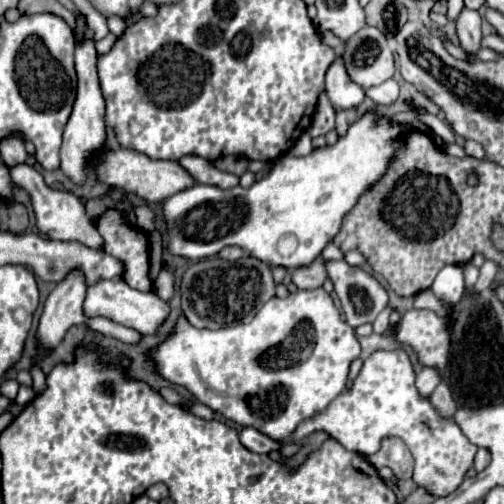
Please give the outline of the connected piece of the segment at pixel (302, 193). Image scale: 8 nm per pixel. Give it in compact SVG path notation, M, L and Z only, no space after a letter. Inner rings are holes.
M368 110L354 124L350 124L348 132L340 136L336 144L316 148L304 158L296 158L290 154L282 156L280 162L274 162L272 170L250 188L234 186L222 190L216 186L194 184L164 200L162 214L170 234L168 248L176 256L202 260L208 256L216 256L224 246L240 246L250 256L270 266L282 266L288 270L310 266L322 254L326 244L332 242L334 236L340 232L344 216L354 208L358 198L386 174L396 148L404 144L406 132L406 126L392 122L388 116L382 116L374 110Z

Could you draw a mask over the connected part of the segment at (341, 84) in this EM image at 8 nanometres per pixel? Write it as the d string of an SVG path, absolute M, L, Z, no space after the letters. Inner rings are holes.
M338 56L326 72L326 94L334 110L358 106L364 100L364 90L348 76L342 56Z

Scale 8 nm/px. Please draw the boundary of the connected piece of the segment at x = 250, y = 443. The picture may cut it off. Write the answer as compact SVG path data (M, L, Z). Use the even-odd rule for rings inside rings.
M242 428L240 442L250 452L258 452L258 454L268 454L272 450L278 450L278 442L274 442L266 434L260 434L256 428Z

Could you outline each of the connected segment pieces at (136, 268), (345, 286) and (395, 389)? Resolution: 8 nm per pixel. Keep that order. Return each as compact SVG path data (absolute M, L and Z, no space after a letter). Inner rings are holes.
M106 210L102 216L98 216L96 220L96 228L104 240L102 244L102 250L114 258L118 258L124 266L124 272L122 272L122 280L136 288L136 290L142 290L142 292L150 292L152 290L152 278L150 278L150 242L148 242L148 236L144 230L140 228L134 228L126 222L124 214L120 210Z
M346 260L326 262L326 270L340 298L346 322L352 328L374 322L386 308L388 292L372 274L358 266L350 266Z
M394 350L394 352L374 352L368 360L364 360L364 366L354 382L354 386L346 392L342 392L338 398L332 400L332 406L328 406L328 410L324 410L324 414L318 414L316 418L310 418L308 422L302 422L294 434L294 438L298 442L304 442L312 432L322 430L326 434L330 434L334 440L338 440L346 450L350 452L358 452L358 454L374 454L380 448L380 440L386 436L398 436L406 442L406 446L412 450L414 454L414 482L418 486L424 486L428 492L432 492L434 496L444 496L450 494L452 490L456 490L456 486L460 486L460 482L464 480L466 470L472 466L474 454L476 454L476 446L472 442L468 442L468 438L462 434L462 430L456 426L456 422L444 422L436 416L434 408L430 406L430 400L422 400L420 394L416 392L414 386L414 368L412 362L408 358L408 354L404 350Z

